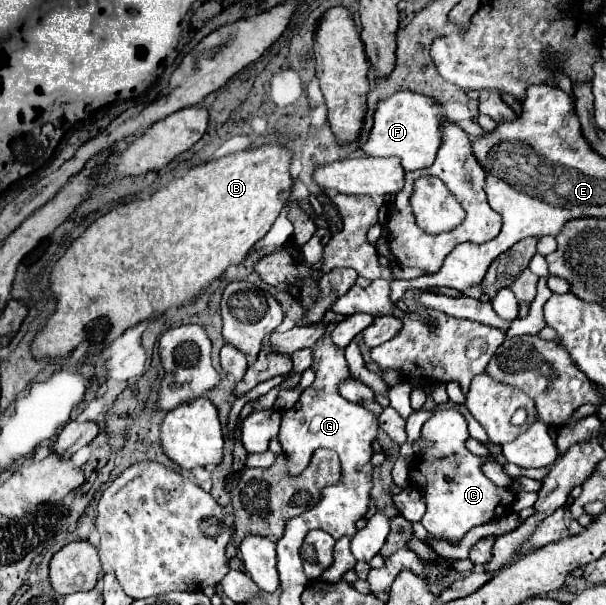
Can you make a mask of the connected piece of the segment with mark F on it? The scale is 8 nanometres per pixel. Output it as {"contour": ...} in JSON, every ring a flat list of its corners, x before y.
{"contour":[[398,91,392,97,378,101,374,111,374,125,368,133,368,139,358,149,368,157,398,157,404,171,430,167,440,147,440,121,442,115,434,99,420,93]]}

